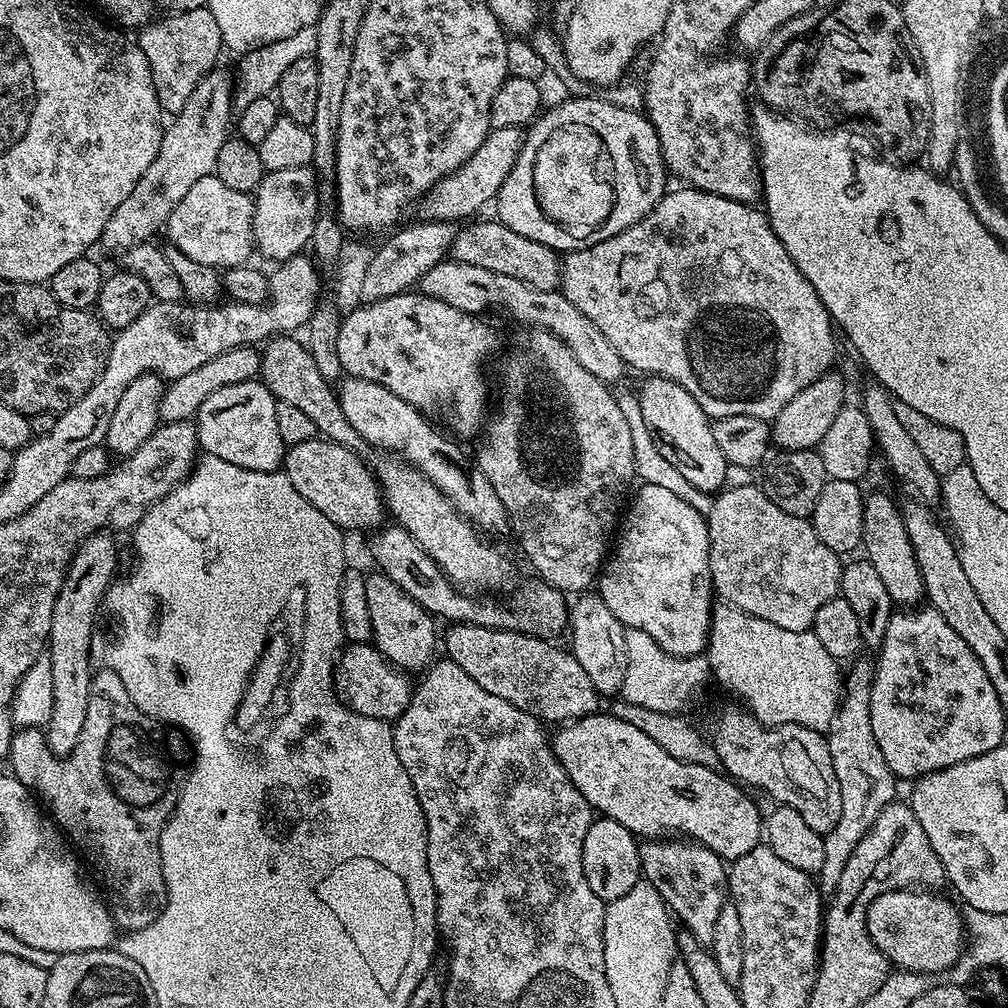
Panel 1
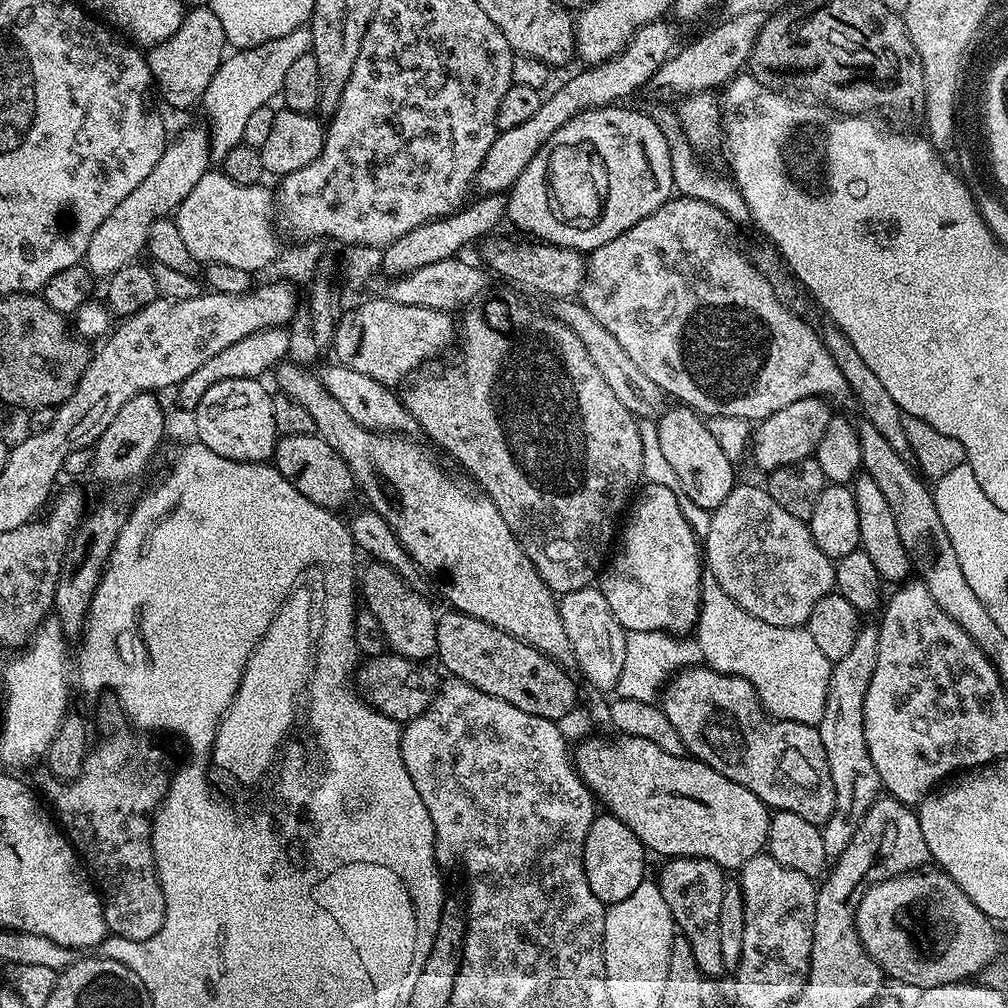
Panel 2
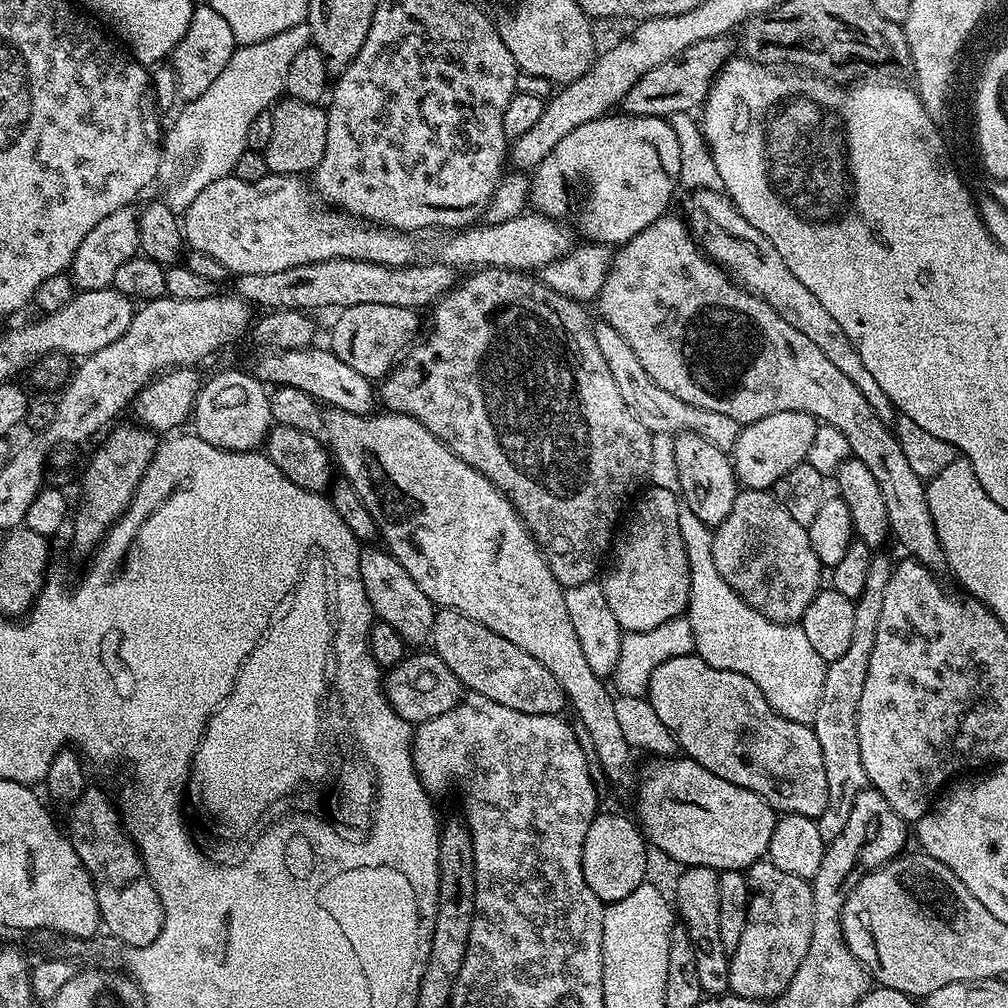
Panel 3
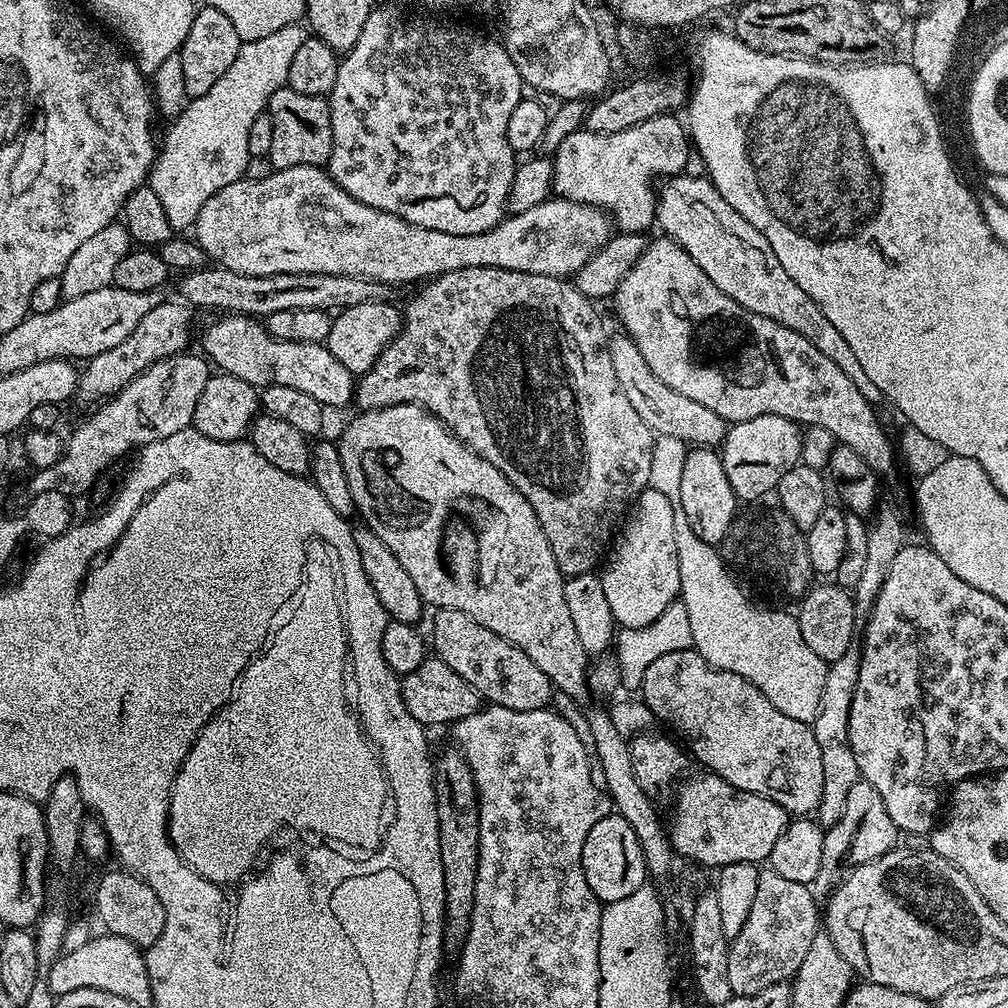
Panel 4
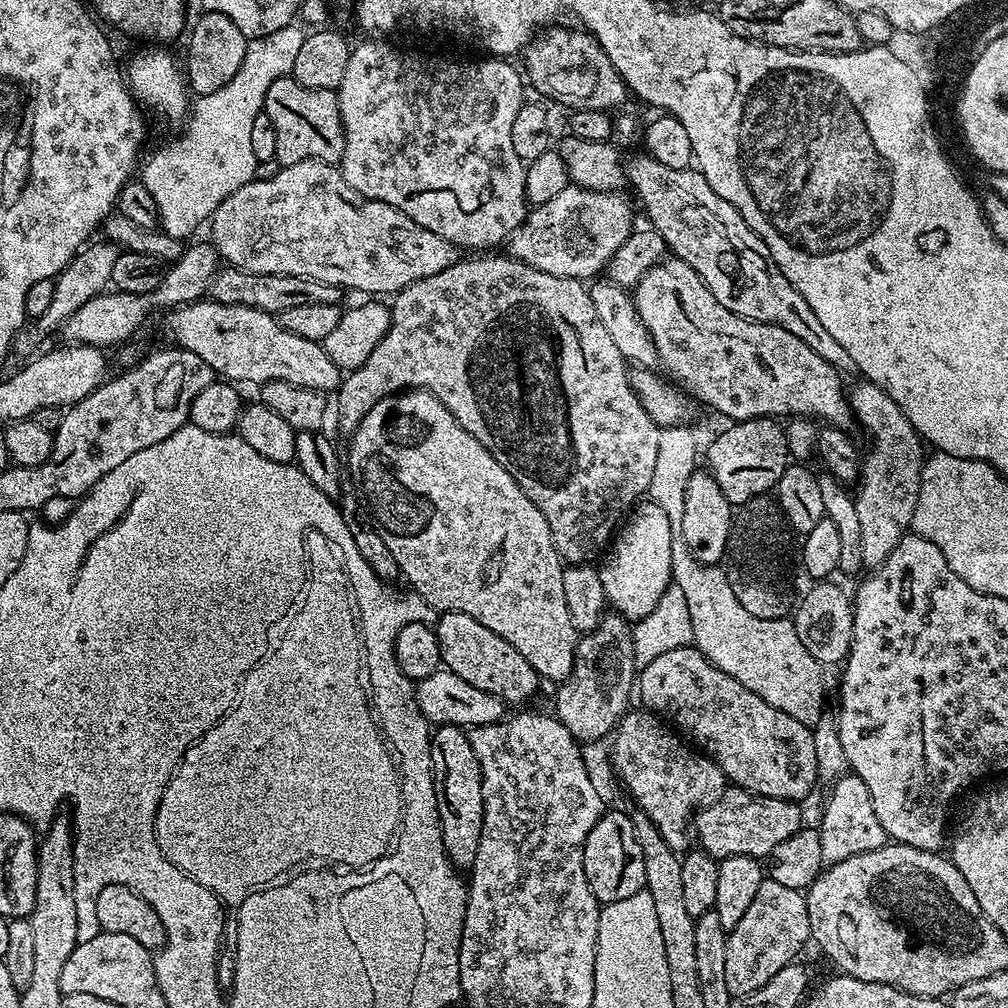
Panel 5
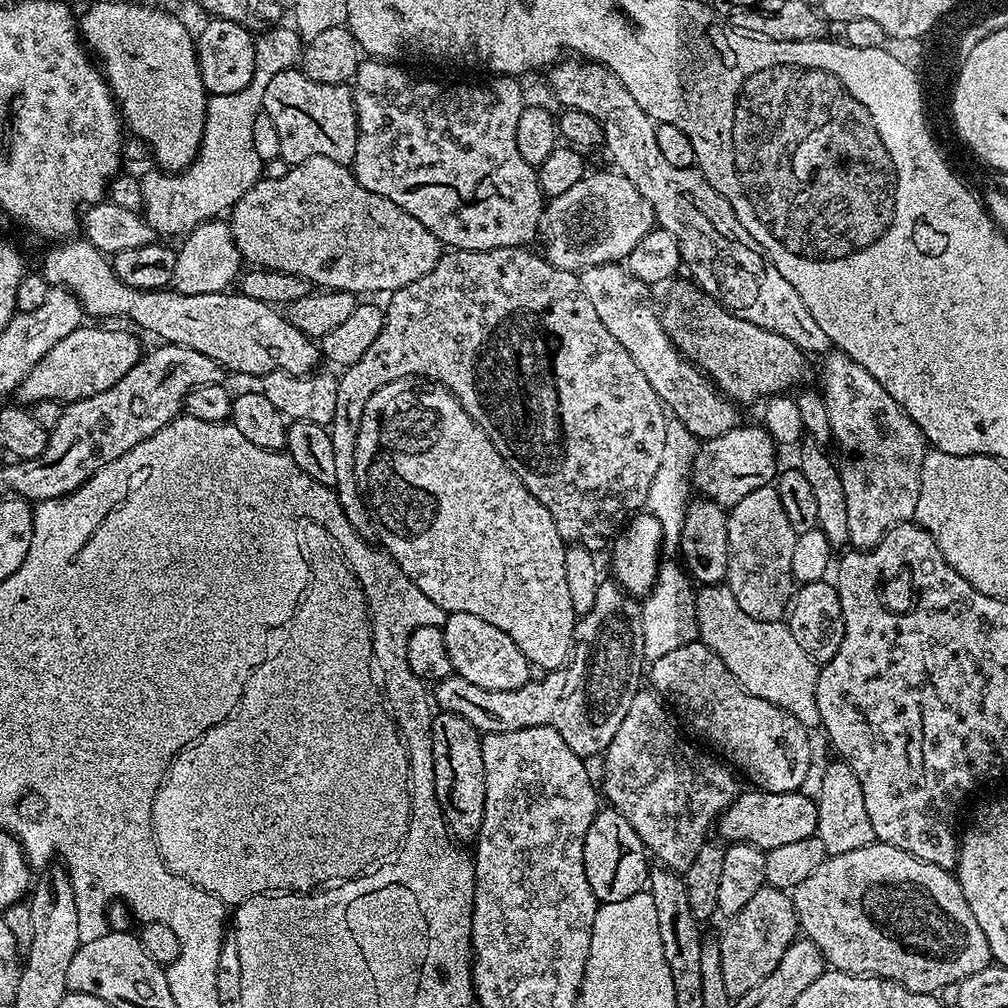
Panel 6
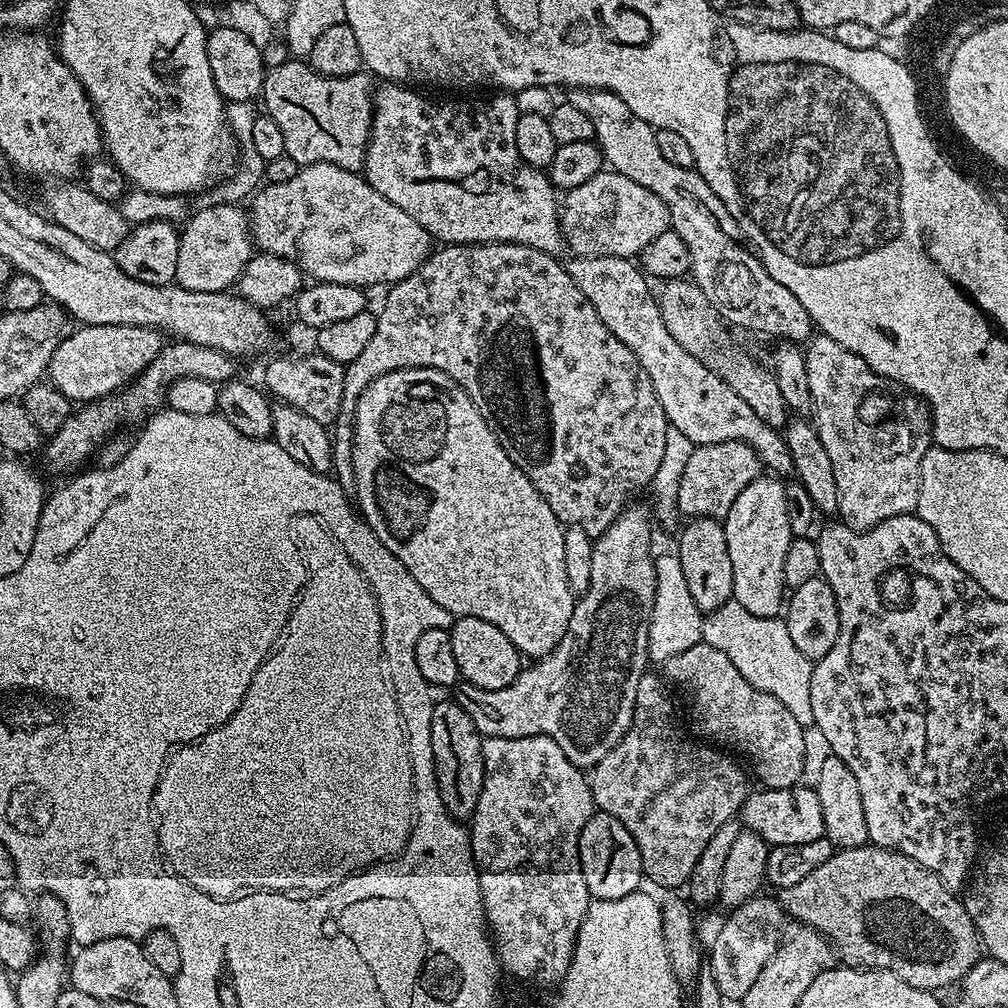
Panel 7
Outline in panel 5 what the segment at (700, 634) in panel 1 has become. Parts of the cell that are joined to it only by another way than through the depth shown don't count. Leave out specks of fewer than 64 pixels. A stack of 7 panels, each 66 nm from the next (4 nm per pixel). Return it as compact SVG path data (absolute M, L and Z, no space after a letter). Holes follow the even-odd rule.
M644 498L633 507L622 527L613 535L610 547L599 561L600 577L605 601L629 622L646 618L662 594L666 594L672 579L670 558L670 520L662 506Z

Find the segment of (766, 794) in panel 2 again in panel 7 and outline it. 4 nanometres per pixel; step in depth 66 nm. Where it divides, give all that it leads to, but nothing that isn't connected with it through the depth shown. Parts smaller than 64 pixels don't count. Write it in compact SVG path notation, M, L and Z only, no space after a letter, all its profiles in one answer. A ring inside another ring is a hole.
M703 642L695 644L690 650L664 661L662 672L673 685L676 683L684 691L684 696L688 699L688 708L692 711L697 726L709 736L707 739L716 746L733 744L742 755L748 756L749 762L752 763L751 775L755 779L757 776L764 788L795 788L801 783L806 729L798 722L798 718L794 718L794 714L790 714L787 706L778 702L778 698L774 698L774 694L766 694L747 684L742 674L738 674L738 666L734 666L734 662L730 662L730 658L722 654L722 650L714 650L714 646Z

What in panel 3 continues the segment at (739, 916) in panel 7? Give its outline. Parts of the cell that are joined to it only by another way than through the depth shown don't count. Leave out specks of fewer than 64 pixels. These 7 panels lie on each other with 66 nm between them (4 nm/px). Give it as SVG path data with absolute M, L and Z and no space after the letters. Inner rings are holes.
M759 860L747 869L750 894L750 906L746 914L746 930L742 930L742 939L730 953L728 973L730 982L728 992L733 996L750 998L751 1000L775 1001L790 986L794 974L798 974L798 966L802 966L802 958L806 958L806 949L810 946L810 934L814 934L814 898L809 881L798 878L798 874L786 874L786 870L778 870L771 860Z

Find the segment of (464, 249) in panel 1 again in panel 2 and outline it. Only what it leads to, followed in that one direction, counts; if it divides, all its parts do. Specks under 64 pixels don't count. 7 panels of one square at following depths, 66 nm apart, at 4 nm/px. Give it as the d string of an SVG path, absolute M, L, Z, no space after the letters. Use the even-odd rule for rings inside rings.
M493 234L483 241L483 263L489 273L497 272L502 279L517 284L512 285L517 289L529 288L532 292L541 292L544 296L552 296L553 301L558 301L575 297L584 285L586 260L575 248L563 248L547 242L519 244L516 240L499 240L498 237Z

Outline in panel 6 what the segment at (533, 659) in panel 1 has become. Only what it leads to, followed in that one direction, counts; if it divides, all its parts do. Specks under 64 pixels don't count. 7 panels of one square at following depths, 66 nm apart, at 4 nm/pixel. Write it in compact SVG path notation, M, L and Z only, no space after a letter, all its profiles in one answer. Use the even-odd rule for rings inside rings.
M450 612L445 615L442 627L446 654L450 654L455 675L466 678L466 682L474 682L474 686L482 686L482 690L518 690L528 683L530 665L526 654L522 654L522 650L514 646L514 638L502 634L498 626L490 626L490 622L474 618L474 614Z

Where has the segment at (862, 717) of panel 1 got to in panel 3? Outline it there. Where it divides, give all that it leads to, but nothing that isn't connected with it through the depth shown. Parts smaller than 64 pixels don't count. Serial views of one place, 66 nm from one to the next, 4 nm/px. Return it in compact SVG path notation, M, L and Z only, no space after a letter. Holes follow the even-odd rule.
M880 554L873 555L870 571L866 574L866 586L854 600L854 631L850 646L842 658L825 667L818 714L810 725L816 731L818 746L822 746L822 762L826 770L826 810L815 817L818 834L825 844L842 834L850 819L854 798L858 798L863 788L869 787L866 766L862 766L862 750L858 750L858 702L862 702L862 686L866 686L866 670L870 670L870 654L874 650L874 638L882 615L882 598L886 598L886 586L890 586L893 567L893 561Z

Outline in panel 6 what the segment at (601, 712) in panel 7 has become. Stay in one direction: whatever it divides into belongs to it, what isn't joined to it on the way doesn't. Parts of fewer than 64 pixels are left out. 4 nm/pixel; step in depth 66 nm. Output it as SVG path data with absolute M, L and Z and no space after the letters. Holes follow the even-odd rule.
M601 579L594 606L576 621L572 649L568 661L561 668L545 671L541 680L529 679L518 690L482 690L482 686L474 686L474 682L466 682L466 678L453 674L435 685L435 707L442 712L458 714L458 718L466 718L466 722L470 722L470 726L474 726L481 734L522 730L530 726L550 726L562 734L566 746L570 746L574 754L585 758L599 757L608 749L610 742L614 742L614 734L618 734L618 726L622 726L622 718L626 718L626 710L630 710L634 694L642 688L640 671L643 668L645 671L646 661L641 615L642 608L637 597L628 595L611 579Z

